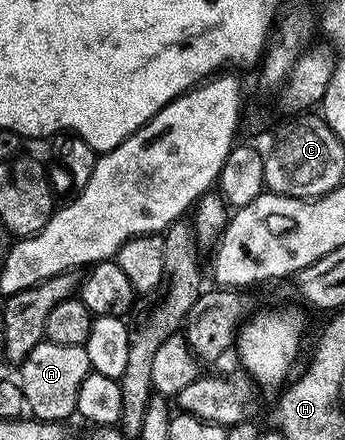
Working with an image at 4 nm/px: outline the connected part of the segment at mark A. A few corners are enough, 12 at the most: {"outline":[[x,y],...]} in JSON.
{"outline":[[35,345],[19,365],[28,414],[76,416],[84,347]]}

